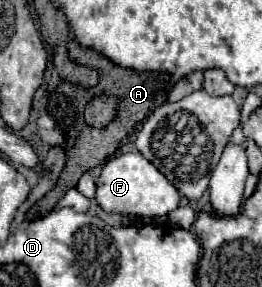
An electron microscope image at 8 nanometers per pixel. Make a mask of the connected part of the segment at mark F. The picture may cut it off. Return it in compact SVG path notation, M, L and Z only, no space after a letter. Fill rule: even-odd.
M138 151L118 153L104 163L94 199L108 213L124 213L140 217L162 217L180 205L178 189Z

